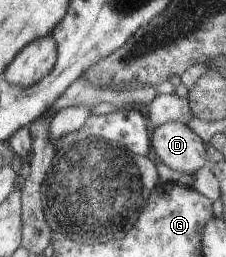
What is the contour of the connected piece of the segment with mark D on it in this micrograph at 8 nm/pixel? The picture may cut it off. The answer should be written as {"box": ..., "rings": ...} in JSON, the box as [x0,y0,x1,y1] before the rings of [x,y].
{"box":[152,121,210,173],"rings":[[[170,121],[153,130],[152,147],[158,161],[183,173],[210,166],[207,142],[186,123]]]}

